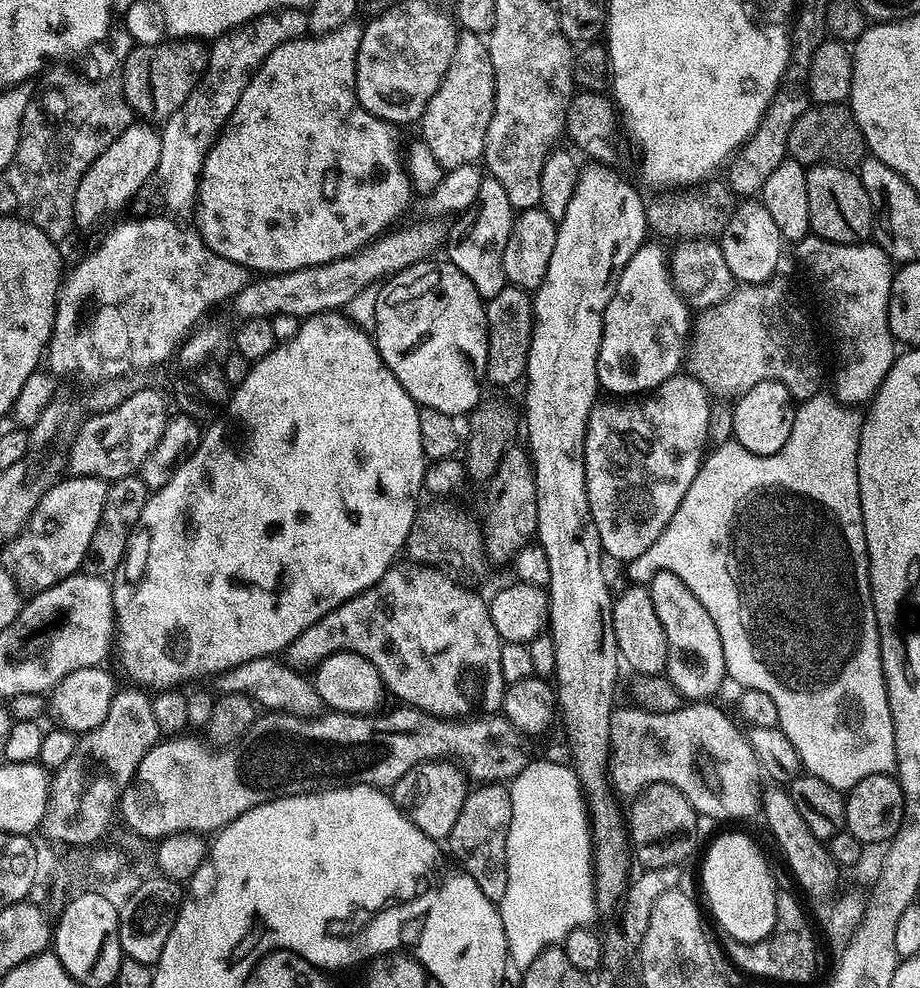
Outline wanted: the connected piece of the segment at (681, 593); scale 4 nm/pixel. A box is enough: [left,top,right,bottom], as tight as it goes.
[647,572,726,702]

